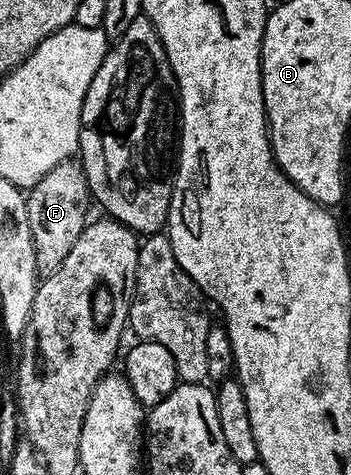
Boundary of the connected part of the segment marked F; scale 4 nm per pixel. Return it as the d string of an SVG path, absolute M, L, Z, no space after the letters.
M69 159L58 163L49 173L26 193L26 219L30 219L30 235L34 239L34 255L36 271L41 278L49 277L58 267L62 267L62 259L70 255L74 243L78 243L78 235L82 235L84 226L89 220L88 203L90 194L86 175L79 160Z

